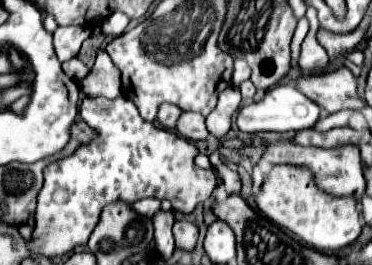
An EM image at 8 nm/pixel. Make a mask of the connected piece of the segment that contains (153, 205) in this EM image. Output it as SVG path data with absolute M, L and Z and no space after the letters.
M142 199L142 201L136 201L134 205L130 205L130 209L138 215L152 219L160 211L160 201L158 199Z

